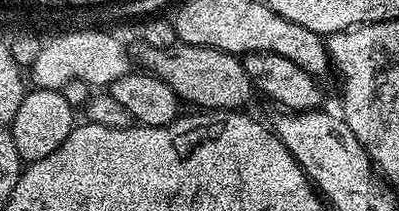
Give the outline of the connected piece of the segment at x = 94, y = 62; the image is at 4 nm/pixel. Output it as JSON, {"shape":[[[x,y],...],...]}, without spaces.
{"shape":[[[75,30],[48,41],[41,48],[41,56],[29,68],[29,82],[40,90],[62,91],[69,80],[81,80],[91,88],[107,88],[113,80],[125,76],[132,69],[127,50],[111,34],[103,30]]]}

